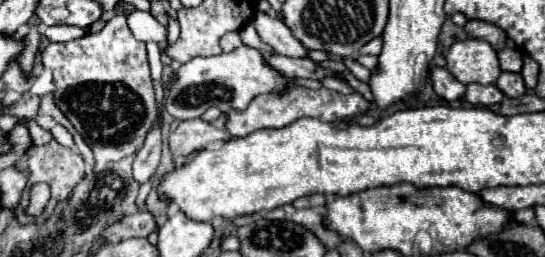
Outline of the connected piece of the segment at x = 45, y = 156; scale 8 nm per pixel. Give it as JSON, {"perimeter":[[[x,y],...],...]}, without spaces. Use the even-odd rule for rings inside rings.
{"perimeter":[[[50,140],[44,146],[30,146],[28,152],[22,158],[22,168],[30,172],[30,178],[28,178],[28,186],[30,188],[34,184],[40,184],[40,182],[50,186],[50,200],[48,200],[48,204],[44,208],[44,216],[40,216],[38,220],[48,218],[52,214],[54,206],[58,204],[58,200],[66,200],[70,196],[72,188],[84,178],[84,160],[82,160],[82,156],[72,148],[60,146],[56,140]]]}

